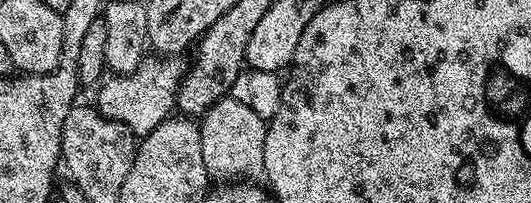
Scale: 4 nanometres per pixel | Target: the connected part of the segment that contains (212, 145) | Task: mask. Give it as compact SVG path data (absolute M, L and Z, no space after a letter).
M222 99L200 118L203 163L213 179L257 179L262 176L261 145L265 141L266 121L251 112L244 100Z

